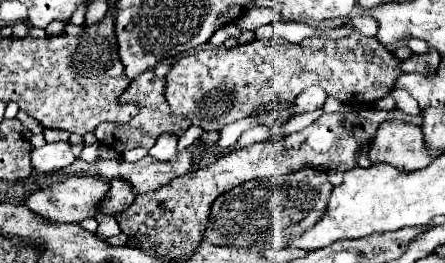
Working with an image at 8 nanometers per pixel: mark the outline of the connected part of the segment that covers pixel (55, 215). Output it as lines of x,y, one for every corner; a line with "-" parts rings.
80,175
80,177
68,177
66,181
58,181
56,185
52,185
52,189
44,189
38,193
32,193
32,197
28,199
28,207
54,221
54,223
80,223
86,217
94,217
100,211
100,203
102,199
108,195
108,181
102,181
100,177
92,177
92,175

